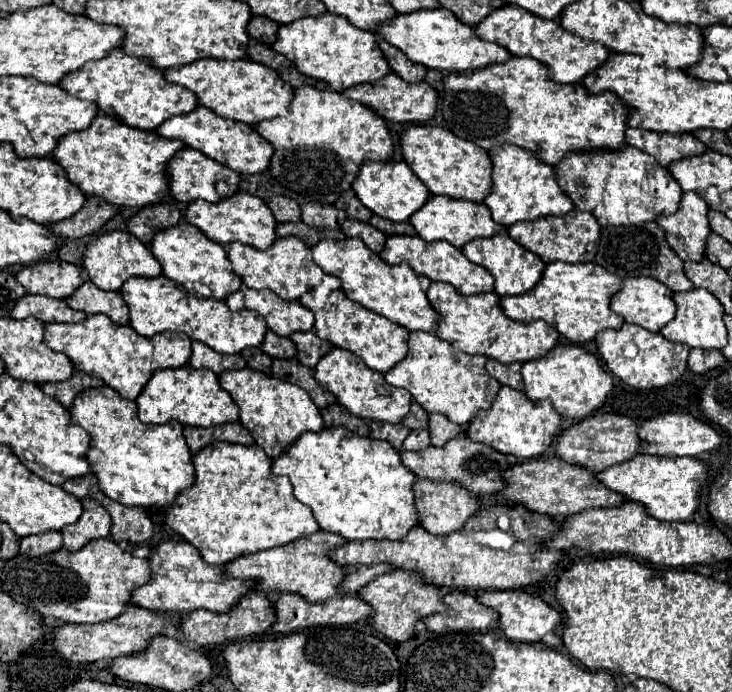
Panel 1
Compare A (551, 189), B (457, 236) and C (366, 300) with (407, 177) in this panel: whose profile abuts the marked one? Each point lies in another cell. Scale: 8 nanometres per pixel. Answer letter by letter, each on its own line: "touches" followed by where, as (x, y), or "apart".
A: apart
B: touches (420, 207)
C: apart

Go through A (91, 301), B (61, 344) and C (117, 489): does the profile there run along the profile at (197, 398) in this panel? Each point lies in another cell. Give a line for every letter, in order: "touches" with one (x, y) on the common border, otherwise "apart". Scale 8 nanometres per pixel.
A: apart
B: touches (156, 371)
C: touches (154, 423)

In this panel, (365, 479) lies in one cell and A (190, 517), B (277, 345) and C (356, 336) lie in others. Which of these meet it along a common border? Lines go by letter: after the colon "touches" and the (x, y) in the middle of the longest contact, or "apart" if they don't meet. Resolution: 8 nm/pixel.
A: touches (295, 495)
B: apart
C: apart

